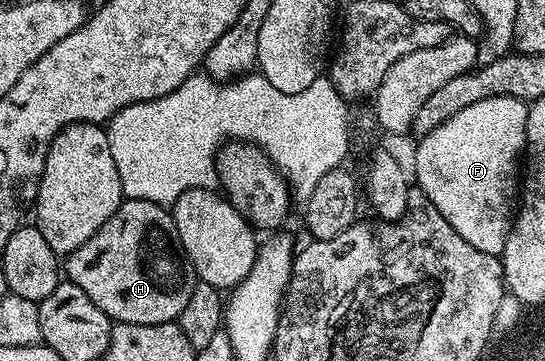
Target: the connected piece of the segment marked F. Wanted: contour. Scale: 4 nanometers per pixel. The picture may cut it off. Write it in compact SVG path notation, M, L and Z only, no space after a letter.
M489 97L480 103L472 103L468 107L464 107L456 115L452 115L440 127L436 127L424 138L417 143L418 150L414 153L414 173L418 176L416 185L426 193L428 199L436 207L436 211L440 211L440 215L444 215L444 219L448 219L448 223L452 223L452 227L456 227L456 235L460 235L460 239L468 239L468 243L472 243L472 247L476 247L476 251L484 251L488 255L498 257L504 251L504 243L506 237L510 233L512 224L512 205L510 209L510 200L516 197L516 182L520 177L520 158L523 156L526 147L526 110L527 102L522 101L519 97Z

